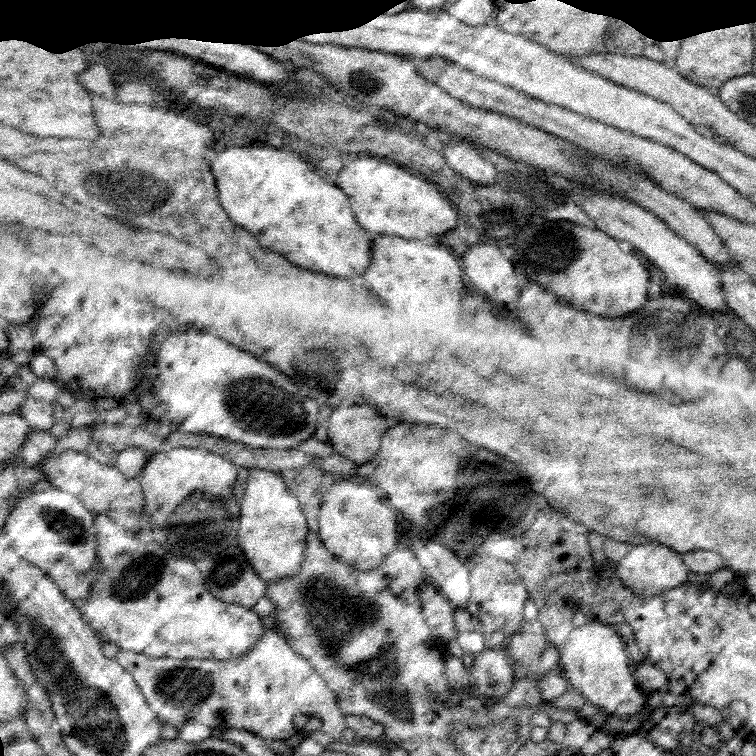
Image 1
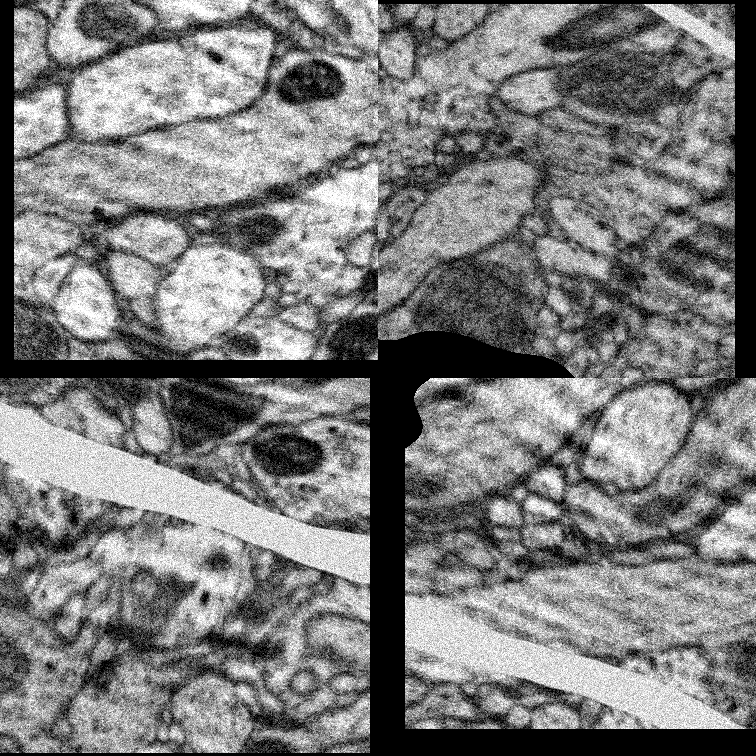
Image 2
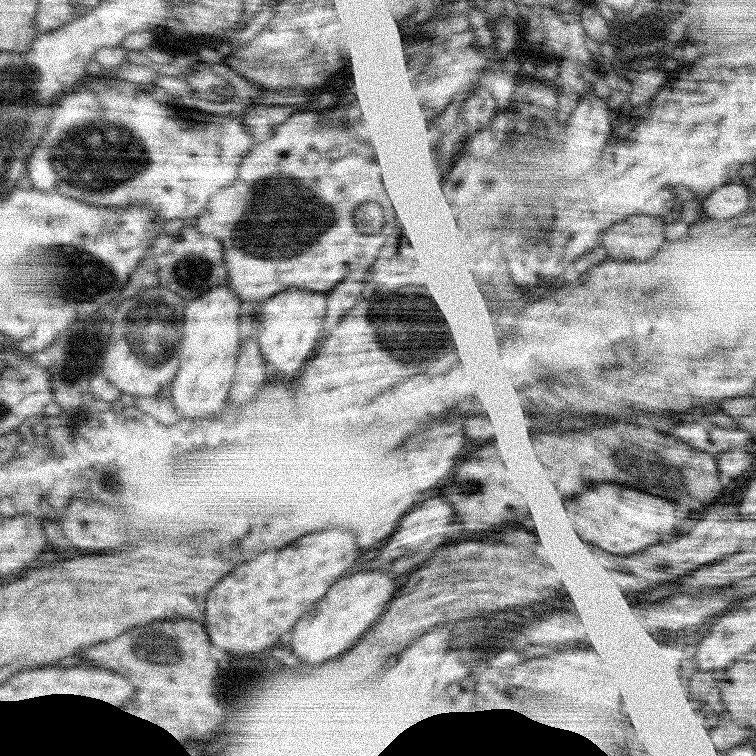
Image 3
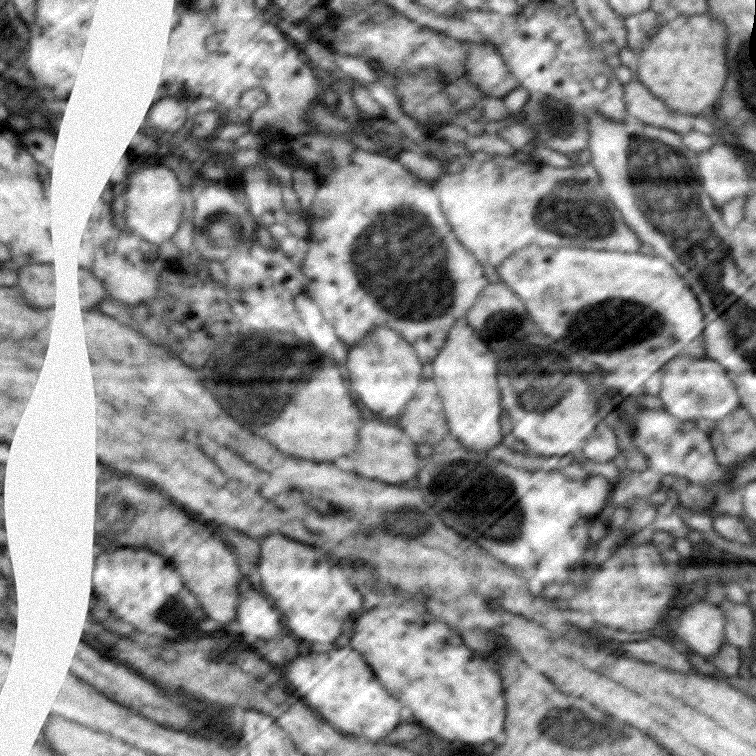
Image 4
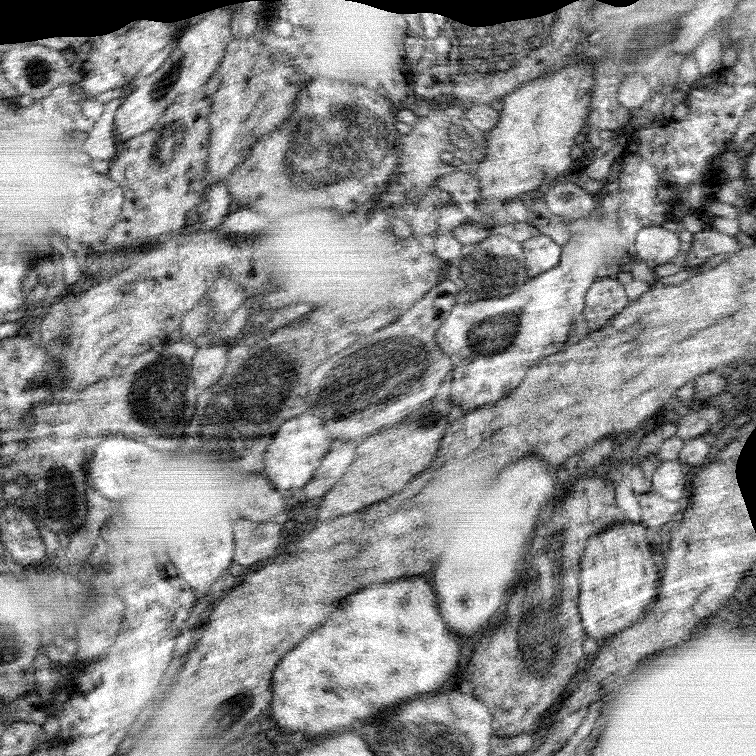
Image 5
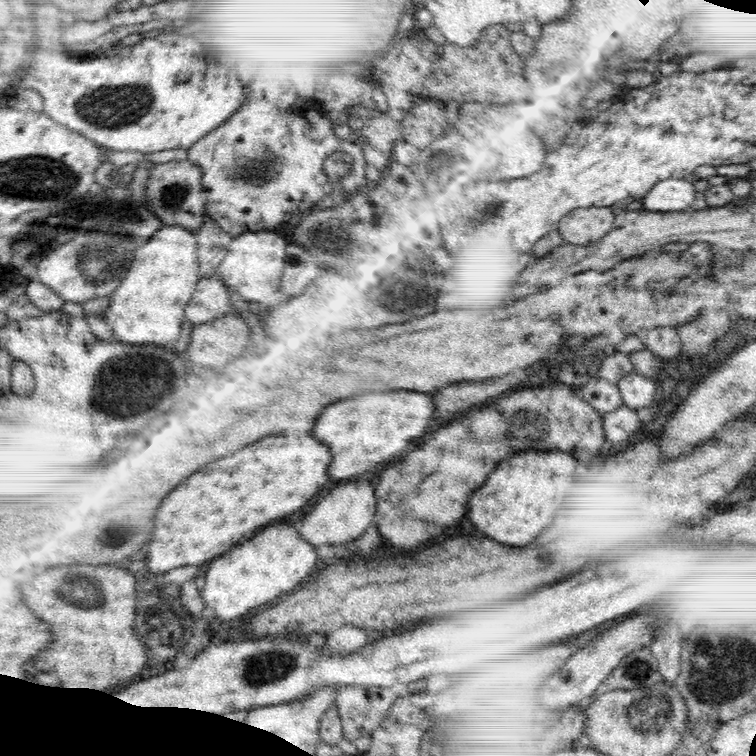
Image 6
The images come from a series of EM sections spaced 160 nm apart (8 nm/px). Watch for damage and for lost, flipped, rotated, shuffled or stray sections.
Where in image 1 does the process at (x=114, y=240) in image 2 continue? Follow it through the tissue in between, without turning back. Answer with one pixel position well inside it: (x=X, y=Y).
(x=356, y=432)

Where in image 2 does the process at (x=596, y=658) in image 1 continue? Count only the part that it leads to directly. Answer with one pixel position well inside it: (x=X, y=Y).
(x=526, y=92)

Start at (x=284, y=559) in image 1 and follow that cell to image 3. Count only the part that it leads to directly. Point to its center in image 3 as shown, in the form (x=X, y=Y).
(x=209, y=354)

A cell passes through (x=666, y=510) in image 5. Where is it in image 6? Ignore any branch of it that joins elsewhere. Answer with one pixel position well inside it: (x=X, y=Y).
(x=617, y=427)

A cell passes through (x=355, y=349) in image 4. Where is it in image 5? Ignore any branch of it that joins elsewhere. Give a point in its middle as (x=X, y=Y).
(x=293, y=455)

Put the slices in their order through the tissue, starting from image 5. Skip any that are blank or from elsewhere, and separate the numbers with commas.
5, 2, 6, 3, 4, 1

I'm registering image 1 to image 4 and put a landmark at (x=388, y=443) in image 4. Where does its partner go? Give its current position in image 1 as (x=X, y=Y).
(x=338, y=439)

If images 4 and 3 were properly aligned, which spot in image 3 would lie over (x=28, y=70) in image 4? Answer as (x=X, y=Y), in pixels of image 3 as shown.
(x=654, y=16)

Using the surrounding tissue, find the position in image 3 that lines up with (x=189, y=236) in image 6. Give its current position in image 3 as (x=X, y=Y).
(x=225, y=309)

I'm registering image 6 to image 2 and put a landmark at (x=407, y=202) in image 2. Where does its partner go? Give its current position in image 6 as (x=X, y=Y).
(x=675, y=45)

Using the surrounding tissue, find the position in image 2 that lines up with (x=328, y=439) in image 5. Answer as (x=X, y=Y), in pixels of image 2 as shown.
(x=56, y=292)

